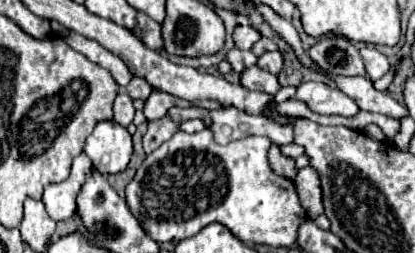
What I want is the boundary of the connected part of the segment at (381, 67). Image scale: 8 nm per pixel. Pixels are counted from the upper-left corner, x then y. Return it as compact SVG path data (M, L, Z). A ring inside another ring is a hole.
M364 47L360 49L360 55L364 59L364 65L366 65L366 71L370 75L372 81L380 79L382 75L386 75L390 71L390 61L374 47Z

